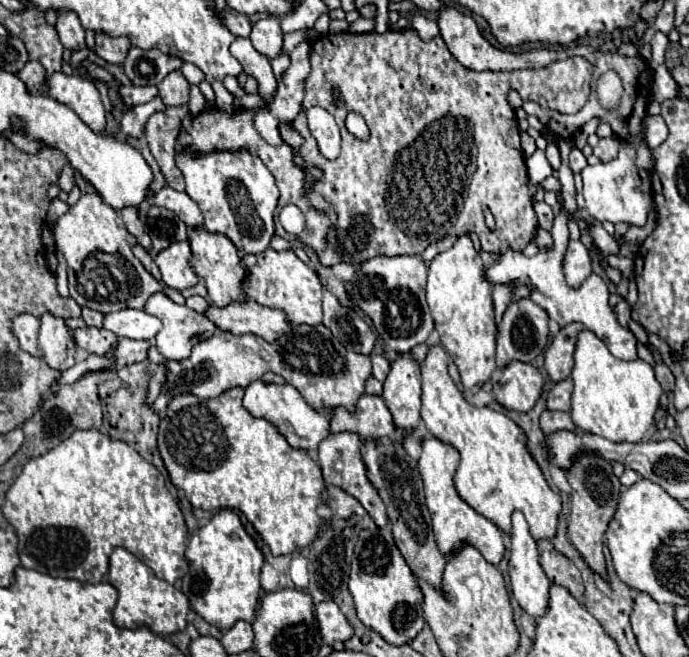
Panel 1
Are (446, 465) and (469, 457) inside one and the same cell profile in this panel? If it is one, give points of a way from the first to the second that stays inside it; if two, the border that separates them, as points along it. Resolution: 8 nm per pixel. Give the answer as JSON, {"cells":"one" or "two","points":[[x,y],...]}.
{"cells":"two","points":[[429,434],[444,440],[444,443],[452,444],[459,451],[460,462],[454,477],[454,483],[460,497],[474,511],[478,512]]}

